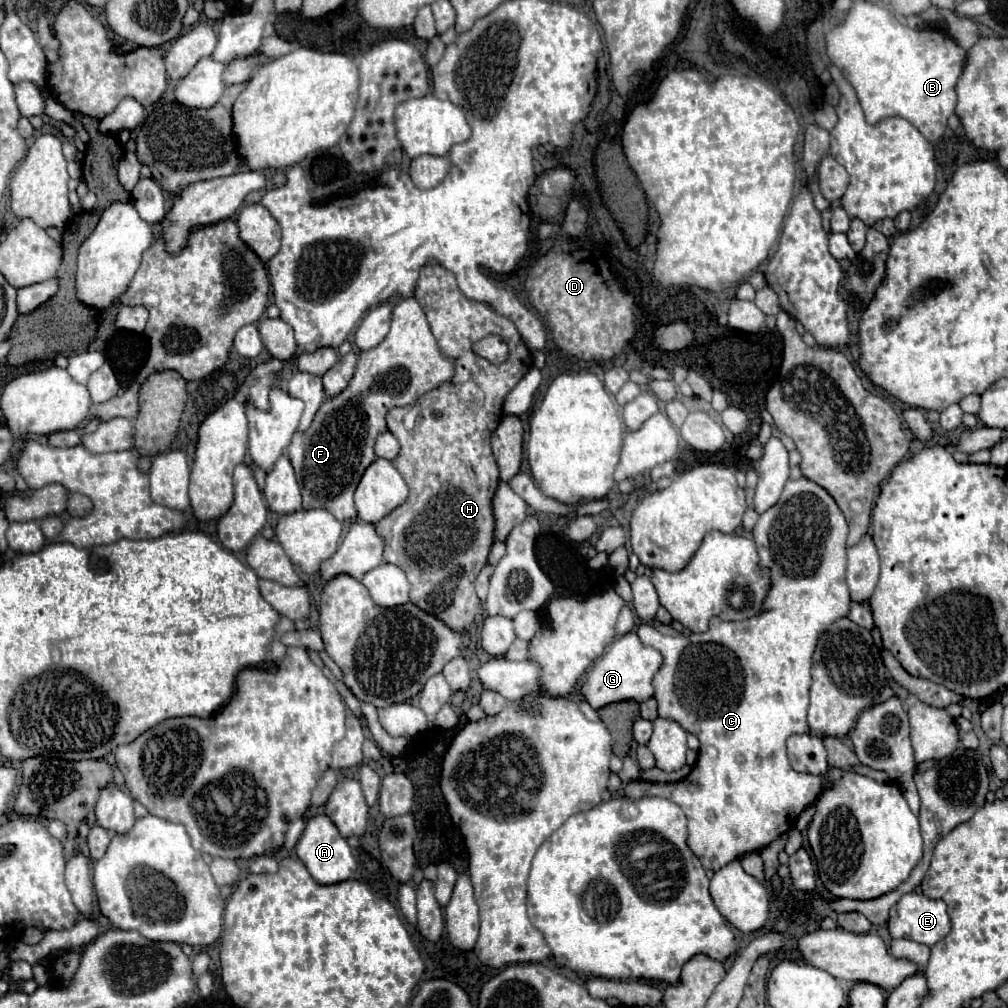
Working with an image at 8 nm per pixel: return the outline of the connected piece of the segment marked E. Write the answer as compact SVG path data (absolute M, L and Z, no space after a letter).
M908 893L904 895L892 909L890 909L890 921L888 921L888 931L892 939L910 939L922 945L932 947L940 939L944 939L950 933L950 917L948 917L948 907L944 901L934 901L924 897L922 893Z

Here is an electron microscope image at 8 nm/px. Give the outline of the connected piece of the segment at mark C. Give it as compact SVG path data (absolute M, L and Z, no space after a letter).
M800 477L796 481L788 481L780 501L770 507L766 513L760 515L752 537L756 541L758 553L760 553L760 565L770 569L770 577L772 577L772 585L768 591L768 597L764 599L764 605L782 605L776 609L766 609L762 613L758 613L756 617L748 617L744 621L720 621L718 617L712 617L710 621L710 629L706 633L692 633L688 637L678 635L678 637L668 637L658 633L652 625L640 625L638 627L638 637L640 641L644 641L644 645L652 645L654 649L658 649L664 657L662 667L658 669L656 677L652 679L654 685L654 699L658 701L658 713L664 719L674 719L678 721L686 731L696 733L700 739L700 751L698 751L698 761L692 767L690 775L678 783L648 783L648 781L632 781L624 787L626 797L630 799L642 799L642 797L664 797L674 801L676 805L680 805L680 809L684 809L684 815L688 817L688 847L692 849L692 853L700 859L700 863L704 865L704 869L712 869L718 871L724 865L744 857L746 853L752 853L756 849L764 849L768 843L772 843L776 837L780 837L782 833L786 833L788 829L794 827L794 819L812 803L816 803L816 799L820 797L822 789L824 789L824 779L816 777L816 775L800 775L790 767L790 761L786 757L786 739L788 735L794 733L806 733L808 731L808 721L806 721L806 713L808 713L808 689L810 689L810 667L812 667L812 655L814 655L814 647L816 641L820 637L820 633L832 625L832 621L844 617L848 613L850 607L850 595L848 595L848 587L846 587L846 579L844 579L844 569L846 569L846 535L848 535L848 525L846 519L842 515L842 511L838 509L836 501L816 483L808 481L806 477Z

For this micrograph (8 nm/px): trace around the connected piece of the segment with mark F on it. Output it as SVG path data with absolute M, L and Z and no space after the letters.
M414 297L402 299L394 307L392 327L382 345L360 351L350 385L342 393L328 397L318 409L312 425L306 431L296 431L288 445L288 457L302 489L304 509L322 507L332 511L338 521L354 519L356 507L352 497L360 477L368 465L376 461L374 443L380 433L388 431L388 411L392 407L416 403L424 393L438 389L452 377L454 361L440 351L422 307Z

